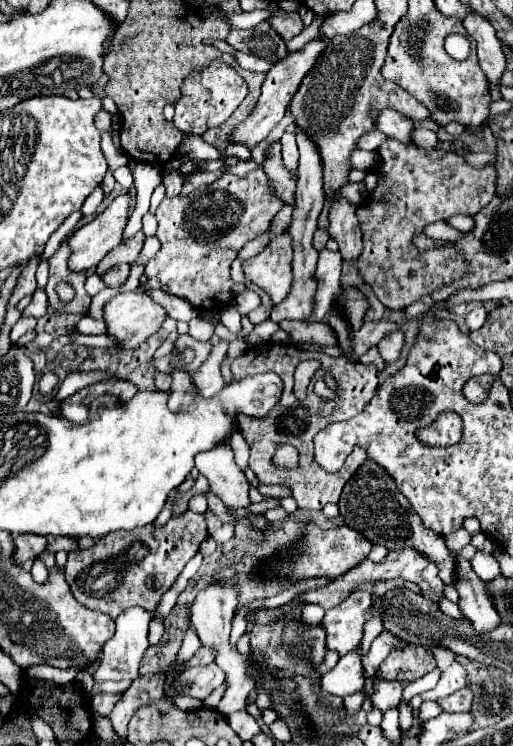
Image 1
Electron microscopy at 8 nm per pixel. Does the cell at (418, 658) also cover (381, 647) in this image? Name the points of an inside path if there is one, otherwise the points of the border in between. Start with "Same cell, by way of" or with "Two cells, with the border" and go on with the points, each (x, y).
Two cells, with the border (365, 680), (375, 676), (380, 663), (386, 659), (390, 651), (393, 651), (395, 648), (404, 648), (408, 645)

